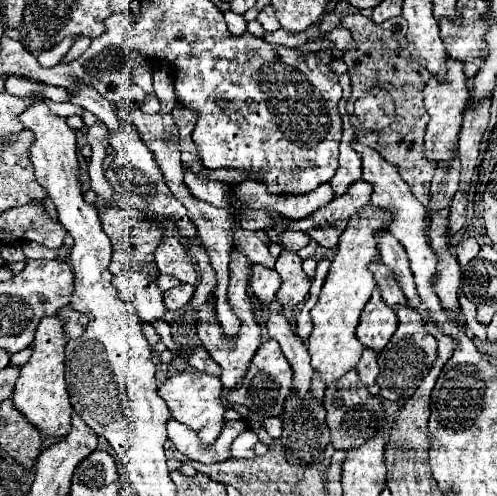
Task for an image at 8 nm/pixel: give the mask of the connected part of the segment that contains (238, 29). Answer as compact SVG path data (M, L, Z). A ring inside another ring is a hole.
M226 10L224 16L226 16L226 24L228 24L228 30L232 36L242 36L246 32L246 20L240 14Z

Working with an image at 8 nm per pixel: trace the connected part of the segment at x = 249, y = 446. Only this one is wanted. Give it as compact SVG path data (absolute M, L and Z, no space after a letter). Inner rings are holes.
M246 430L238 436L238 440L232 444L232 456L236 458L254 458L254 446L258 442L258 436L252 430Z

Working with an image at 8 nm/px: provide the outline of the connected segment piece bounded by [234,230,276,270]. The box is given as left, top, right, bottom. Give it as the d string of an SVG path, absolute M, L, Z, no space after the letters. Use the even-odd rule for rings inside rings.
M238 230L234 234L234 246L246 256L250 258L254 264L260 264L264 268L274 268L274 258L268 252L268 246L250 230Z

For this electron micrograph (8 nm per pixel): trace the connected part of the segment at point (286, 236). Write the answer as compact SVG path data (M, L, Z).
M288 230L288 232L280 234L280 240L282 240L282 244L288 250L300 250L300 248L304 248L310 242L310 236L306 232L292 232L292 230Z

